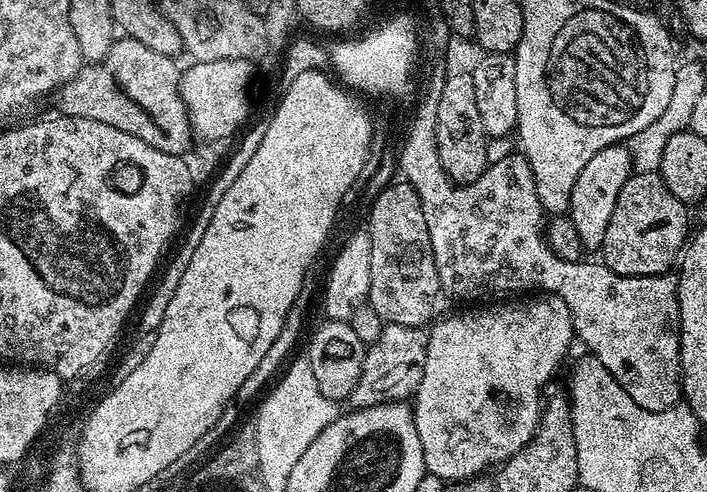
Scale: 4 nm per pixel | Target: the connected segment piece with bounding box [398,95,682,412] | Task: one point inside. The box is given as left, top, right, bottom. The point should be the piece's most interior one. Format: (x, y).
(492, 243)

